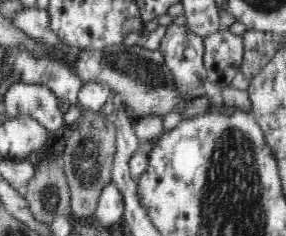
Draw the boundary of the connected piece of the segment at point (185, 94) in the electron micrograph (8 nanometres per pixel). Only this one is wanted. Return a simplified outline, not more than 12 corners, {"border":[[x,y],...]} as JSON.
{"border":[[167,27],[160,54],[183,99],[204,95],[203,39]]}

